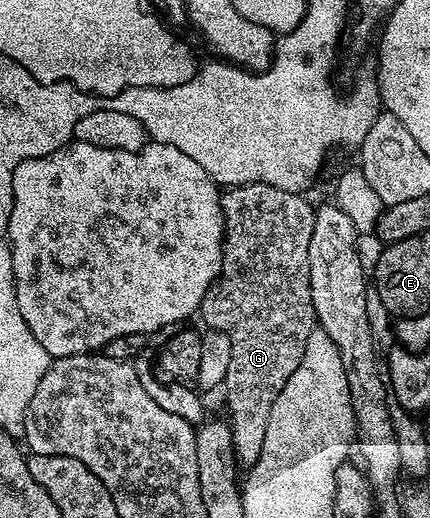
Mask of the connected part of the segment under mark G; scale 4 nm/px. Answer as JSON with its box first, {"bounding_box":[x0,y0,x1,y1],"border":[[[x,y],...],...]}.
{"bounding_box":[198,183,317,465],"border":[[[246,183],[224,190],[221,195],[225,228],[223,264],[218,279],[205,293],[198,314],[203,315],[210,330],[225,333],[229,345],[233,345],[233,361],[229,361],[229,373],[223,387],[227,391],[227,411],[231,414],[229,426],[235,457],[243,465],[253,464],[261,457],[269,409],[277,393],[285,389],[285,381],[293,377],[293,369],[301,365],[309,333],[317,330],[309,269],[309,241],[313,238],[316,208],[311,207],[307,197],[264,183]]]}

